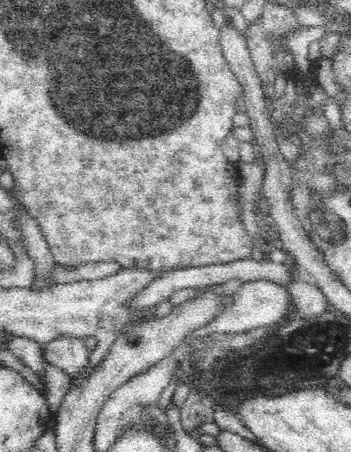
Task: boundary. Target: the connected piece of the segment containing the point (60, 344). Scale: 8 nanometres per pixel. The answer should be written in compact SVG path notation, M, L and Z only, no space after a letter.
M62 337L47 344L43 352L47 363L63 369L71 378L89 364L90 351L82 339Z

